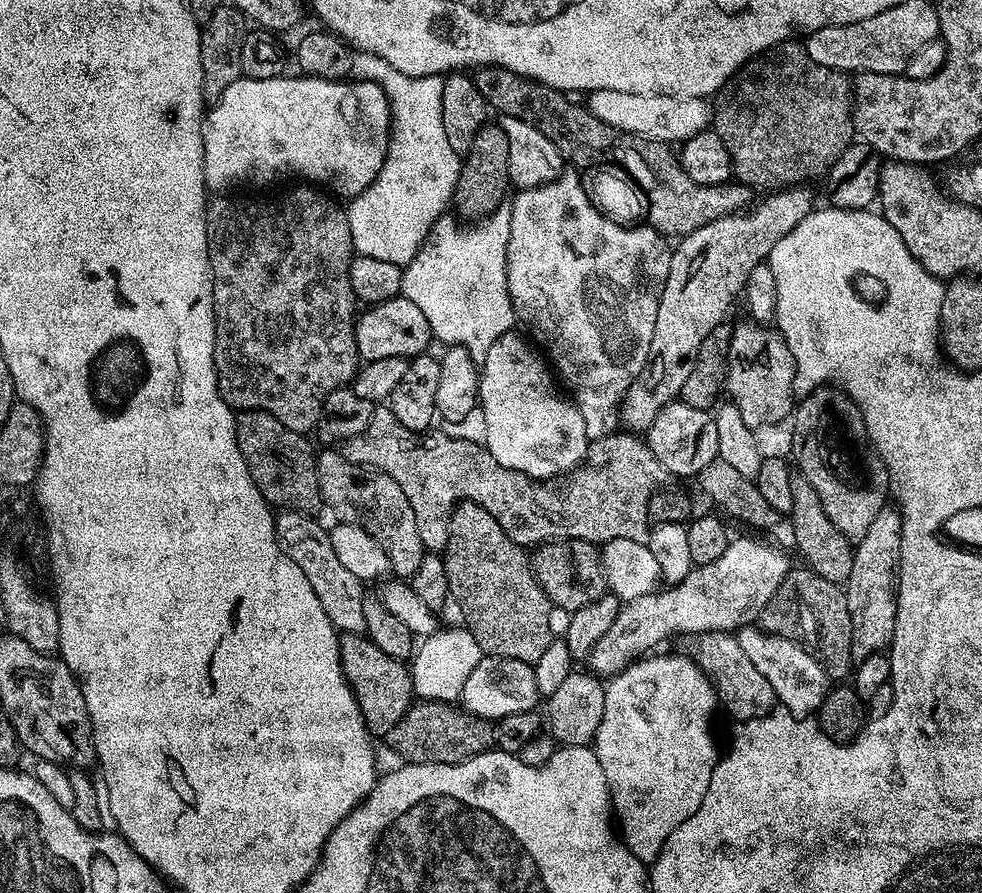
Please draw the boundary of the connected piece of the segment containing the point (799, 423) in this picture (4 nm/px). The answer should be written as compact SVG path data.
M839 386L815 388L795 405L791 424L793 432L791 459L799 475L804 476L806 482L814 486L818 498L822 498L822 510L826 510L826 518L830 518L830 522L834 522L834 526L838 526L838 530L848 540L853 542L861 540L866 530L870 530L874 518L878 518L878 514L889 503L890 474L868 438L864 419L860 417L860 407L853 404L848 399L848 393Z

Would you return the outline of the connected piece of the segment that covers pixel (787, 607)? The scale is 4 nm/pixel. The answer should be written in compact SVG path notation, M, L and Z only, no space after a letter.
M807 566L793 567L774 590L770 602L759 614L758 624L765 633L795 640L810 653L813 661L833 681L840 682L854 668L852 623L848 597L841 585L822 578Z

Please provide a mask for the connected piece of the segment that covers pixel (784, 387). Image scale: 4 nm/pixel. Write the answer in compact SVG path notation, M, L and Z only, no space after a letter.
M745 318L740 325L737 323L733 327L728 343L726 392L732 395L729 396L731 403L738 406L746 426L761 430L789 419L794 408L792 383L795 373L796 360L775 327L765 326L751 318Z

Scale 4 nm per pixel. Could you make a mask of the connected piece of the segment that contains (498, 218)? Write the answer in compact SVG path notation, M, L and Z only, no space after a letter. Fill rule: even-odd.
M501 206L494 209L489 216L469 223L472 224L469 228L459 224L464 222L455 215L439 216L428 231L428 237L418 254L403 269L404 277L400 291L407 300L414 302L414 306L418 306L418 310L422 310L422 314L426 314L426 320L430 322L433 337L437 341L445 340L444 344L448 346L464 345L472 354L483 354L499 336L513 331L517 318L508 293L506 270L511 213L511 207Z

